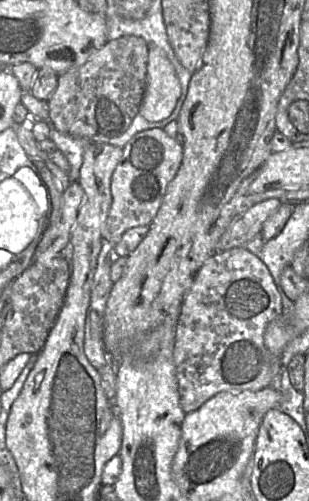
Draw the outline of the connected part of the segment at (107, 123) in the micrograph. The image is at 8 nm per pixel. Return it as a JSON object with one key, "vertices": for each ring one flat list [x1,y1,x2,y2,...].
{"vertices":[[123,36,108,41,83,65,58,75,54,93,47,101,49,119,61,133,76,137,104,135,117,137,123,134,138,114,146,88,148,44,138,36]]}

